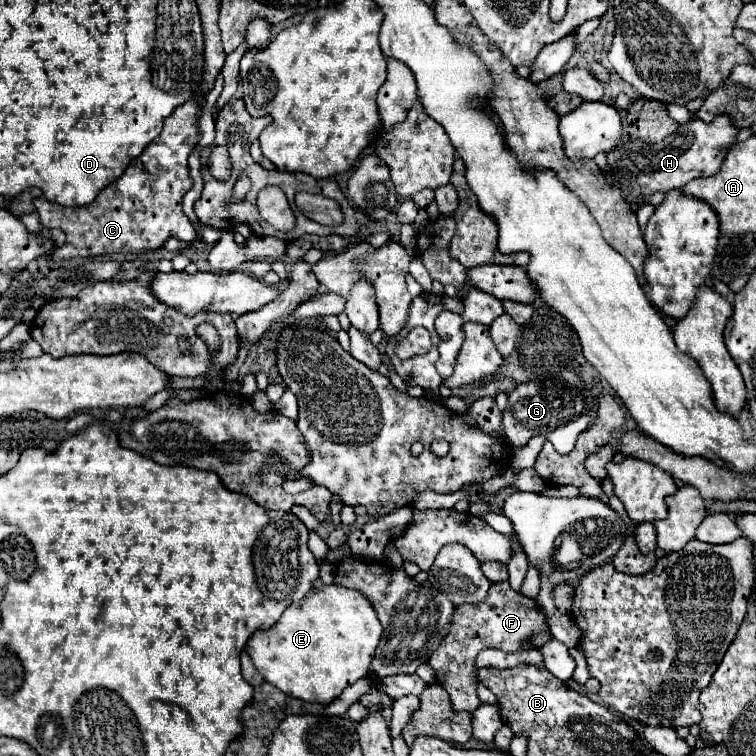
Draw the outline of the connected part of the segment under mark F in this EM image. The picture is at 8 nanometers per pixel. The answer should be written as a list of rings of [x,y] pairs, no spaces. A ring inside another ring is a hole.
[[[508,582],[492,584],[488,596],[480,604],[460,604],[456,606],[454,620],[450,632],[438,646],[438,650],[430,656],[428,664],[436,672],[436,680],[450,694],[450,702],[454,712],[474,712],[482,702],[476,694],[478,690],[478,670],[476,656],[486,648],[498,648],[504,652],[518,652],[530,648],[542,648],[550,642],[552,634],[548,632],[548,622],[540,606],[520,594],[514,592]]]

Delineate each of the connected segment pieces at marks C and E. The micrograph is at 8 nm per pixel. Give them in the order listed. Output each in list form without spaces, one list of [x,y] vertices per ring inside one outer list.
[[[188,100],[164,120],[160,136],[148,144],[136,160],[132,160],[132,164],[124,170],[124,176],[104,188],[92,204],[68,208],[52,204],[46,198],[36,198],[34,206],[40,214],[42,226],[66,232],[66,242],[52,254],[52,260],[154,250],[170,236],[184,242],[196,240],[194,226],[182,212],[182,196],[192,188],[188,156],[200,138],[198,112],[194,112],[194,100]]]
[[[330,584],[310,590],[302,600],[290,604],[272,628],[256,630],[248,640],[248,654],[252,656],[252,662],[256,664],[256,670],[262,674],[262,678],[282,692],[304,702],[330,704],[342,694],[346,686],[352,686],[356,680],[368,674],[368,666],[372,662],[380,634],[382,626],[378,622],[378,616],[362,594],[338,584]]]

